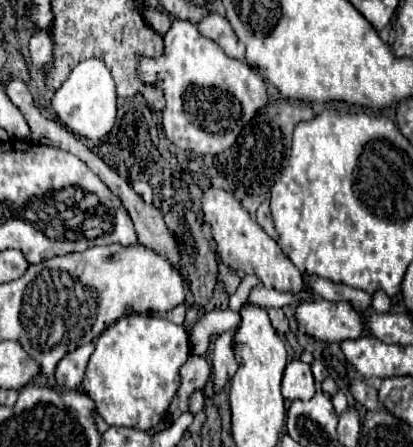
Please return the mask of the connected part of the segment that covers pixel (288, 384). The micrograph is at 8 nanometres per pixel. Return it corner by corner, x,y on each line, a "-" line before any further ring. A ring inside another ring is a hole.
292,360
282,378
282,396
286,400
310,400
314,396
314,376
310,364

